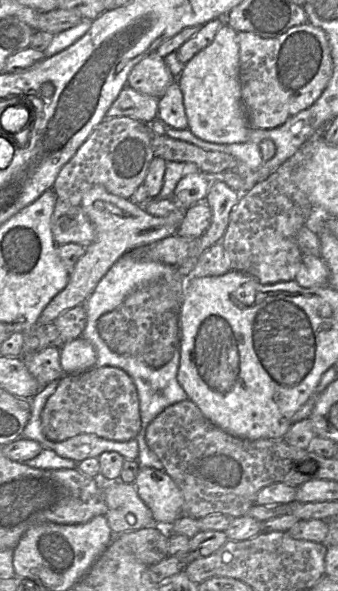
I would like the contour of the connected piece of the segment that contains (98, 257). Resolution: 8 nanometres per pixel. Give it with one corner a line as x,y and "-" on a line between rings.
95,185
88,190
84,194
80,206
94,227
95,238
75,264
67,286
42,311
38,324
53,322
66,310
83,305
112,265
124,254
140,246
174,235
179,227
168,218
149,214
144,207
133,203
130,199
109,193
101,185

